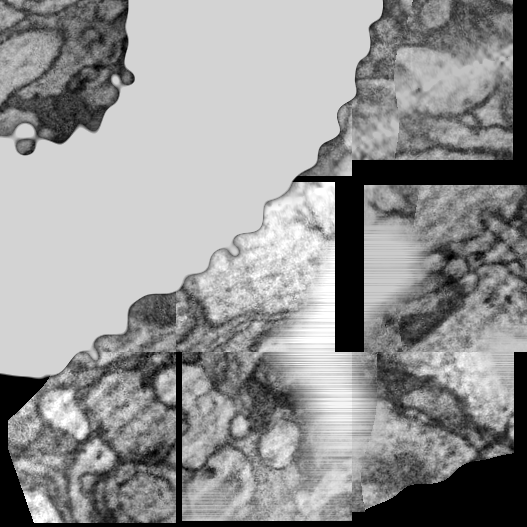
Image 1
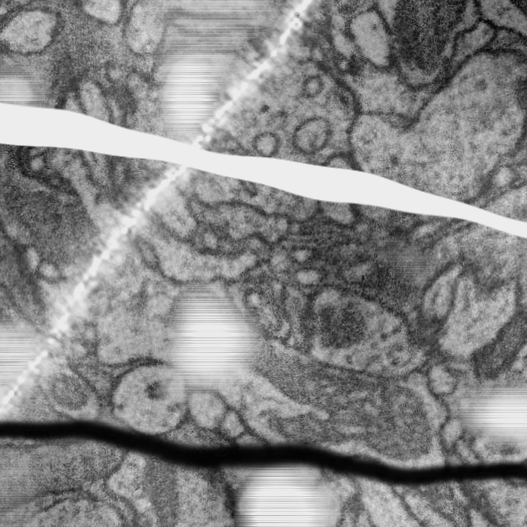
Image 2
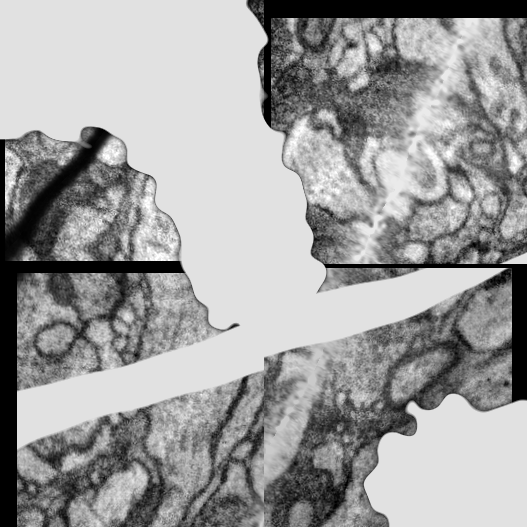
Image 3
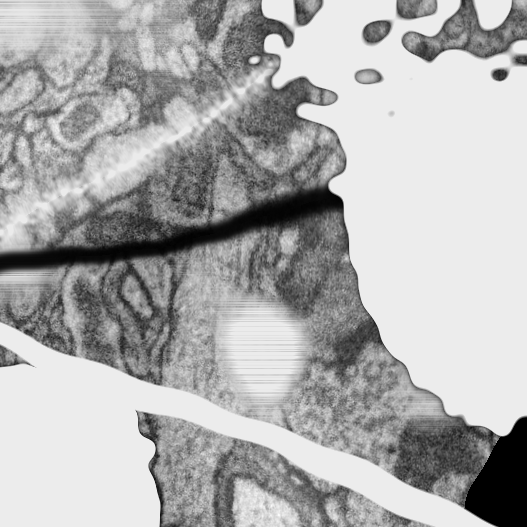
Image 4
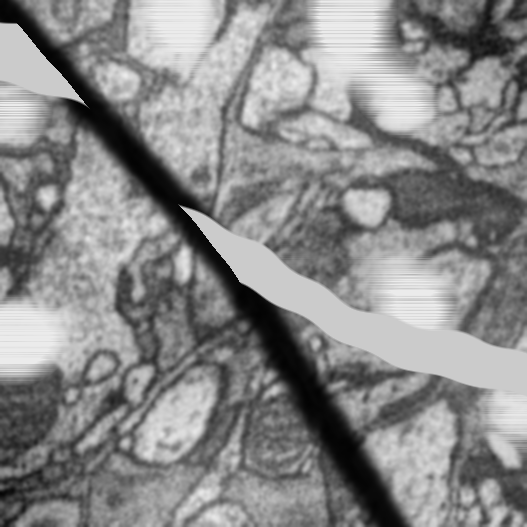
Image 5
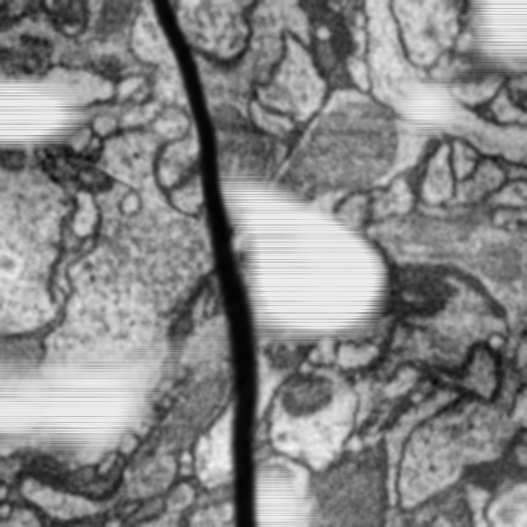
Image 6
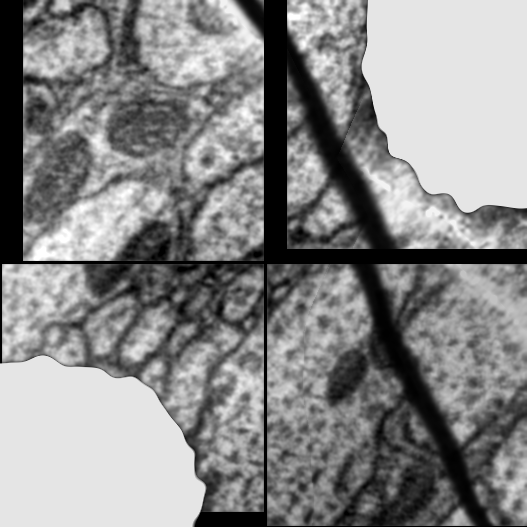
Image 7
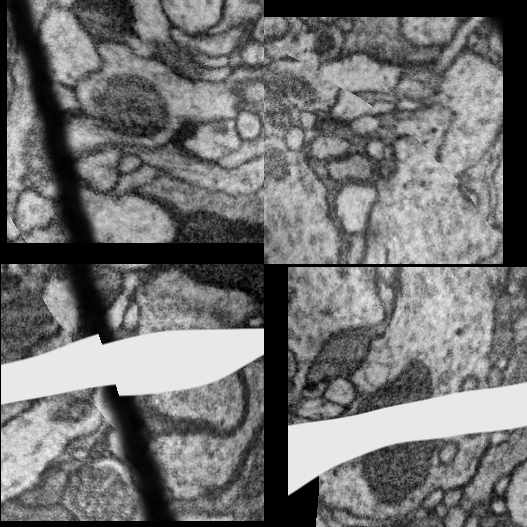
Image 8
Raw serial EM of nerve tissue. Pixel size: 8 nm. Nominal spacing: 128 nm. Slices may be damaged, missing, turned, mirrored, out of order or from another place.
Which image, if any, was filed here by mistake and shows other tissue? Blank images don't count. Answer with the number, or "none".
7

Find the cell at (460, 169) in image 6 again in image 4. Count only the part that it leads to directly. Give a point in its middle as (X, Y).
(34, 122)

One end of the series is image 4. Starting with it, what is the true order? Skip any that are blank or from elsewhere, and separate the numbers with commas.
4, 3, 1, 5, 8, 6, 2

